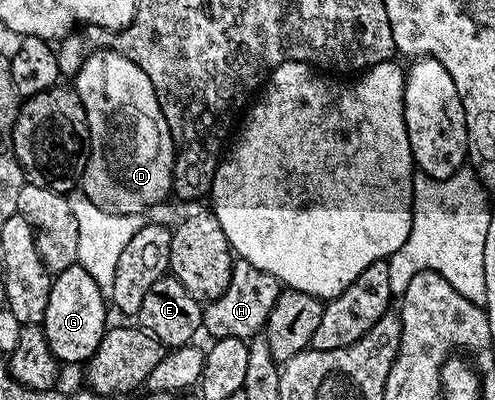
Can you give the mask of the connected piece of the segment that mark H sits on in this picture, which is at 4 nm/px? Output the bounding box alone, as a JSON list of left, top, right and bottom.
[202,259,280,341]

